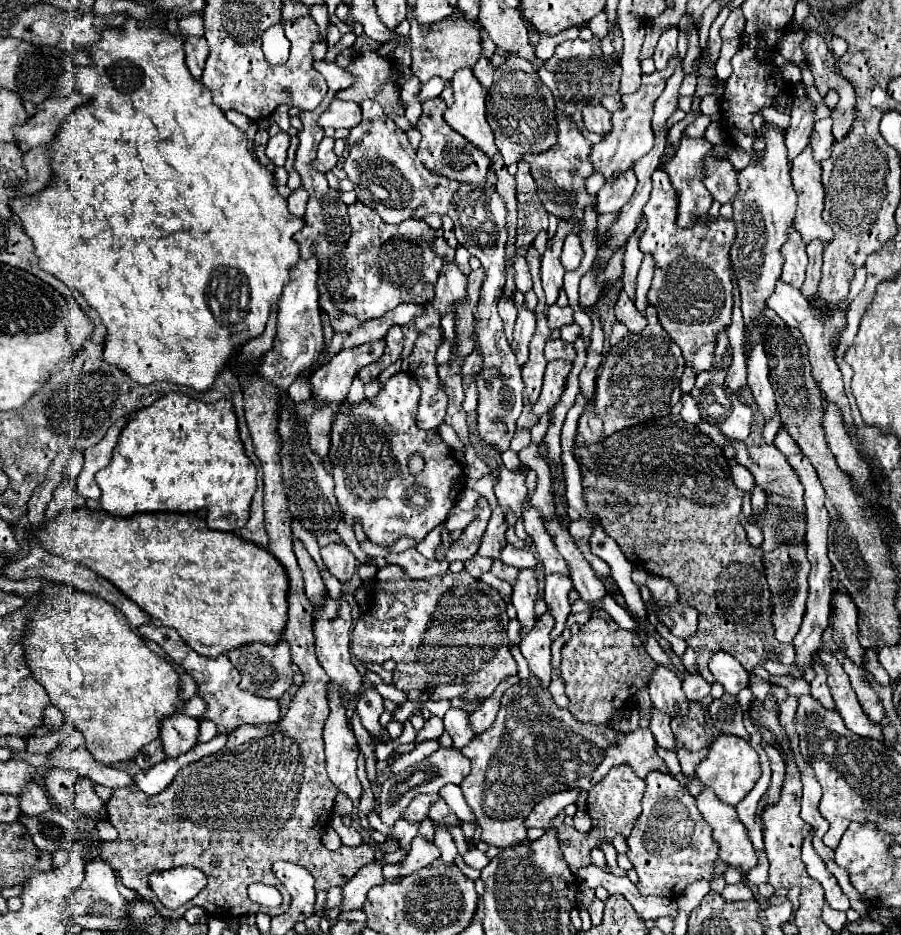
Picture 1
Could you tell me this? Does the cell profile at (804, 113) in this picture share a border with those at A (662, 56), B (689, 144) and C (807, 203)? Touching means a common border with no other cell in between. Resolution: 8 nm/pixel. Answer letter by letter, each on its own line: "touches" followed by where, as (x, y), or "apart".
A: apart
B: apart
C: touches (798, 154)

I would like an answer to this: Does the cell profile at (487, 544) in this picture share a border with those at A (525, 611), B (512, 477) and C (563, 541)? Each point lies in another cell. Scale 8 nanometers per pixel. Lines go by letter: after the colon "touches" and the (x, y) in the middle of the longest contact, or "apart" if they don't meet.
A: apart
B: touches (504, 514)
C: apart

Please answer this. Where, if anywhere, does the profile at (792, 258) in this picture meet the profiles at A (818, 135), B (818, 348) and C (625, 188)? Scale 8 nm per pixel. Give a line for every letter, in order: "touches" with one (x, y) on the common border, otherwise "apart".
A: apart
B: touches (790, 284)
C: apart

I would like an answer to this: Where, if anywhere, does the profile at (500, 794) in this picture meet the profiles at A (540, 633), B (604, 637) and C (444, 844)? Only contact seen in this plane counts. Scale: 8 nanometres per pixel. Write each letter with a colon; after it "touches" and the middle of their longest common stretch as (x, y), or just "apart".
A: touches (539, 682)
B: touches (585, 722)
C: apart

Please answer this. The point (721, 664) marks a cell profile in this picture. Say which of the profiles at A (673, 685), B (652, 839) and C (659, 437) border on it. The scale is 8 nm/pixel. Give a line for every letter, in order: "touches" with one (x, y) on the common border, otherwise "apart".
A: apart
B: apart
C: touches (711, 671)

